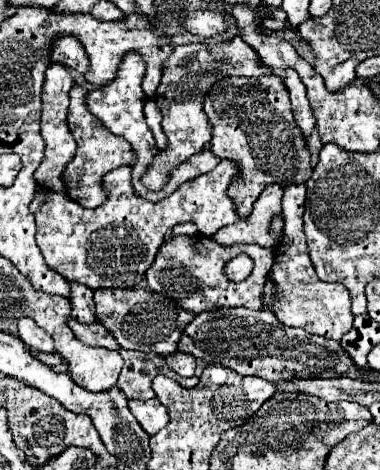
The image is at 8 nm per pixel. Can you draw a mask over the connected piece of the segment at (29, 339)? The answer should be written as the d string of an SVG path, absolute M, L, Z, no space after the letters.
M30 317L18 319L18 337L20 337L30 349L54 353L52 337L50 337L44 329L40 329L36 323L32 323Z

